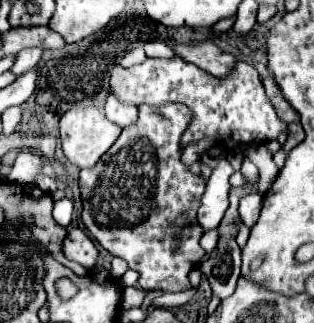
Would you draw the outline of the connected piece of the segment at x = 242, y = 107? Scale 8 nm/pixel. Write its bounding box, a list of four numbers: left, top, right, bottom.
[111,57,287,149]

